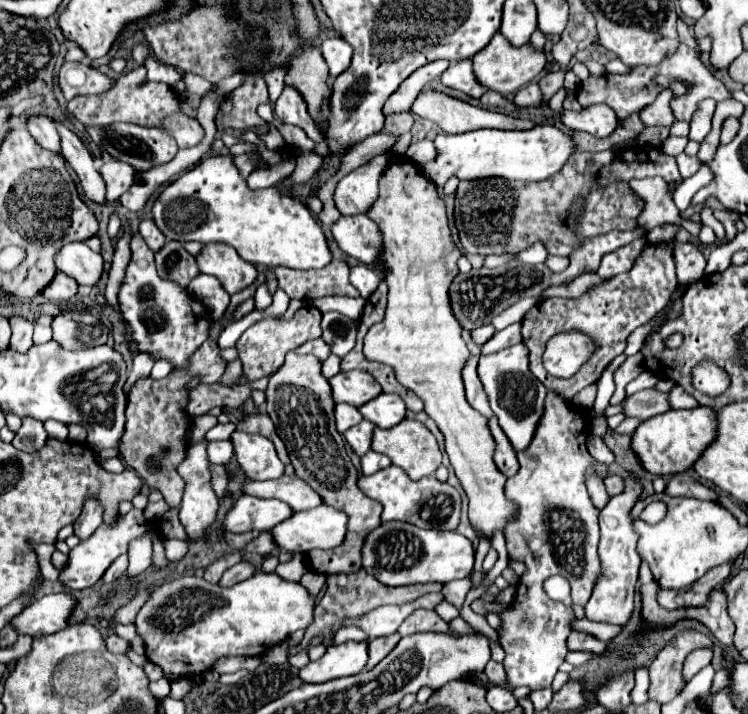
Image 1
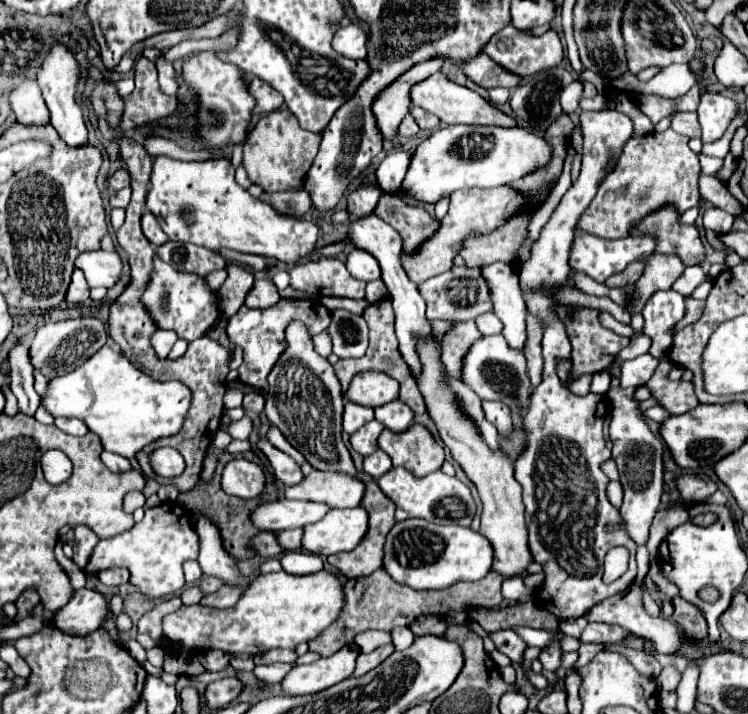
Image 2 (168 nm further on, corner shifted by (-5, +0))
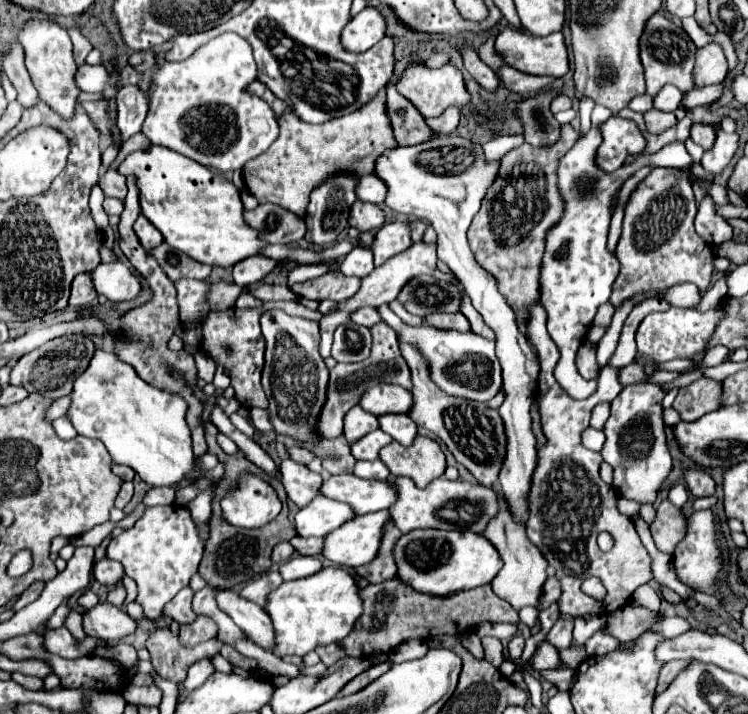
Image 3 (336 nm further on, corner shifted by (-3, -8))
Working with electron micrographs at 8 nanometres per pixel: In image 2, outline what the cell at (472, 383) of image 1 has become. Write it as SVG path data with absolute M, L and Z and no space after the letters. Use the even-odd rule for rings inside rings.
M467 320L467 322L453 322L451 330L447 330L443 334L443 354L441 354L441 360L443 364L447 366L449 374L453 374L453 378L459 380L461 376L461 358L465 356L465 350L469 348L469 342L477 340L481 334L479 330L475 328L475 322L473 320Z

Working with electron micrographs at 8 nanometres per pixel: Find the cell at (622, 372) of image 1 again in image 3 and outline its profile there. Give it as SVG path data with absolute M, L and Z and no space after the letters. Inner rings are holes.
M717 276L715 282L701 294L701 302L699 306L695 306L695 310L707 312L713 310L715 306L719 306L719 302L727 296L727 286L725 286L725 276Z

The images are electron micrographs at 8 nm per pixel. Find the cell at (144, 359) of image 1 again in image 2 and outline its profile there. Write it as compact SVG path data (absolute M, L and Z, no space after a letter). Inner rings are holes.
M157 330L157 334L153 334L151 342L153 342L153 348L157 350L157 356L165 358L171 352L175 340L177 340L177 334L173 330Z

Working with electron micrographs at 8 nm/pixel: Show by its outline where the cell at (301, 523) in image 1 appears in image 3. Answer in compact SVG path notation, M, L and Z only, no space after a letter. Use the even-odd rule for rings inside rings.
M387 510L355 516L351 522L335 528L323 538L321 556L333 564L347 568L371 562L379 550L381 528L387 520Z

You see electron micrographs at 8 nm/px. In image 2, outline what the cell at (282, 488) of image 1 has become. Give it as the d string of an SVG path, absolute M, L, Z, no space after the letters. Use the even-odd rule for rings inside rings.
M313 470L297 486L285 488L285 498L329 502L333 508L355 508L365 496L365 482L343 472Z

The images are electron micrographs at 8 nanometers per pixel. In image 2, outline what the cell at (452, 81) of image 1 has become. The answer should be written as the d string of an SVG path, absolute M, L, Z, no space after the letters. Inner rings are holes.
M485 52L477 54L469 64L463 66L465 74L477 82L483 88L495 88L495 86L505 86L505 88L515 88L523 82L521 76L511 74L497 62L493 62Z

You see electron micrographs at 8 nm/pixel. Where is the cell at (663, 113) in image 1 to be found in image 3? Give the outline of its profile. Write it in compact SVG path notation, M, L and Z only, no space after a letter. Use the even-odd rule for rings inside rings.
M695 122L691 126L691 140L695 144L699 144L701 148L709 150L715 142L715 130L709 126L709 124L701 124L701 122Z

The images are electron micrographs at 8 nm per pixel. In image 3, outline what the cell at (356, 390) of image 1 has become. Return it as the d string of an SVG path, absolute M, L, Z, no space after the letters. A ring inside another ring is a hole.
M379 384L363 392L359 406L363 406L363 410L375 416L381 416L391 412L407 412L411 408L411 402L413 402L413 396L405 388L393 386L393 384Z

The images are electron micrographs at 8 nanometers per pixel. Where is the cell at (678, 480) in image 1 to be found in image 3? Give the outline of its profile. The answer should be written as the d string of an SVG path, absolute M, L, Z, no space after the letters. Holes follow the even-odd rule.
M687 470L685 472L685 482L687 482L687 490L695 498L713 496L715 494L715 482L705 470Z

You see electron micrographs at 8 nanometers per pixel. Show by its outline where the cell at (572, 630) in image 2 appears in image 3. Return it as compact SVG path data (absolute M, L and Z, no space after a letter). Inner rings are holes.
M577 644L571 645L569 648L560 651L561 659L565 668L576 670L581 662L587 658L586 650L583 646Z

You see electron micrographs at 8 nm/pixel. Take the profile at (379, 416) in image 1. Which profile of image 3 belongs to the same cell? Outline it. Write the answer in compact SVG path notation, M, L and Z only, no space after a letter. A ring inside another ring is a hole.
M383 414L379 416L379 426L403 446L409 446L417 436L417 424L407 414Z

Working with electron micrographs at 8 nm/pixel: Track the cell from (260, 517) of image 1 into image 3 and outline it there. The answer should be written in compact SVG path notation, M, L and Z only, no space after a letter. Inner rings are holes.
M317 496L305 508L295 514L297 534L303 538L309 536L327 536L331 530L339 528L343 522L351 520L353 510L337 500L329 500L325 496Z

